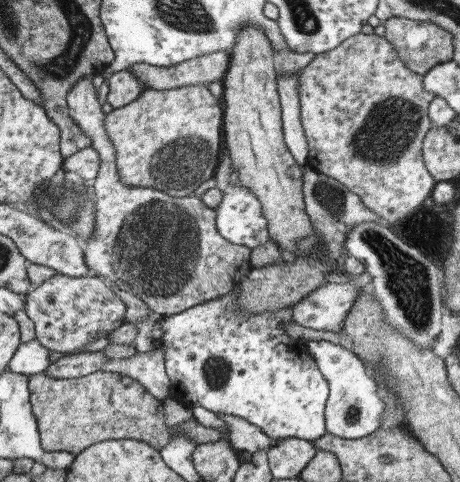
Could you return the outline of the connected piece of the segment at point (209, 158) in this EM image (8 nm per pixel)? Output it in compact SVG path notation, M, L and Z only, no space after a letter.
M194 85L169 90L147 89L129 104L105 115L104 127L115 149L115 164L120 181L130 187L151 187L172 197L191 194L202 182L211 179L219 161L222 112L207 86Z

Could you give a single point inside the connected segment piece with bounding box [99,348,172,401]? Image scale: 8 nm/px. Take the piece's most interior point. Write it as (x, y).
(147, 368)

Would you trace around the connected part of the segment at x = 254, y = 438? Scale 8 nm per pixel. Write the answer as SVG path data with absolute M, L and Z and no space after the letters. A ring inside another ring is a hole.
M219 412L216 415L229 427L229 440L227 442L230 448L235 451L253 455L257 450L268 449L274 443L257 426L245 422L243 418Z

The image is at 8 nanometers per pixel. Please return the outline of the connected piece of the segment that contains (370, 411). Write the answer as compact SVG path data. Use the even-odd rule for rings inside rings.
M359 372L359 378L335 378L329 380L329 394L325 403L325 433L345 440L357 440L371 435L379 427L384 413L384 402L378 393L376 382L367 374Z

